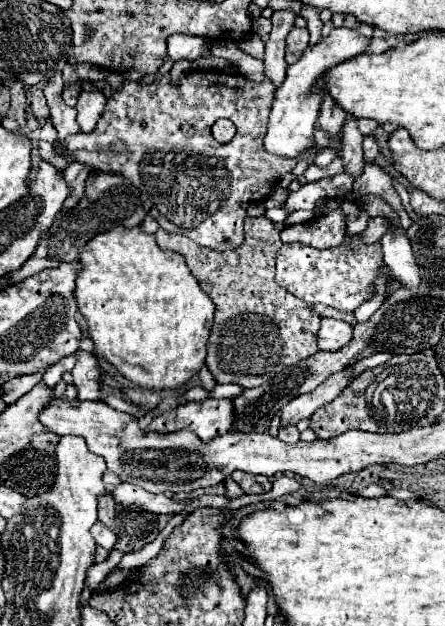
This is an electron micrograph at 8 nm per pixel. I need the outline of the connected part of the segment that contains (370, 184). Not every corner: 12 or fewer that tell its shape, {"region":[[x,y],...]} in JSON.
{"region":[[365,161],[361,193],[381,195],[399,213],[401,227],[413,223],[397,191],[375,161]]}

